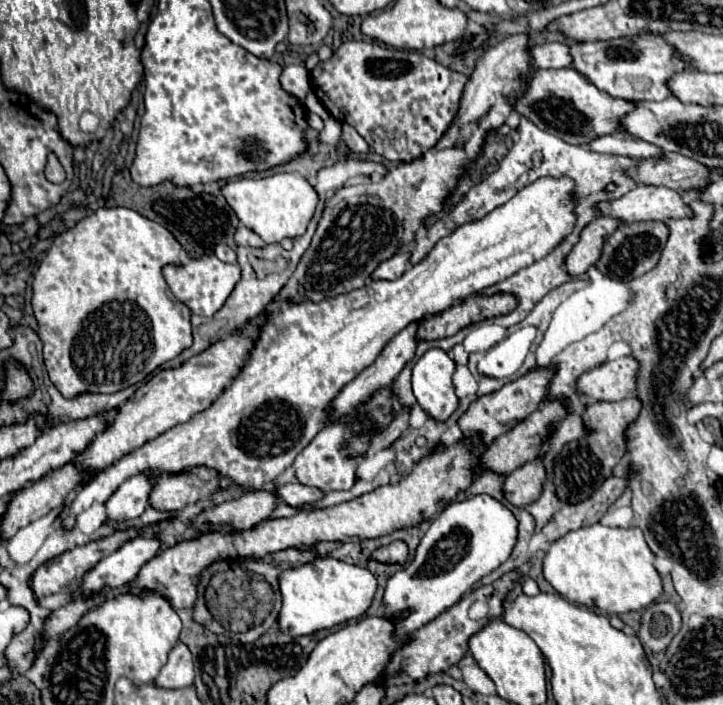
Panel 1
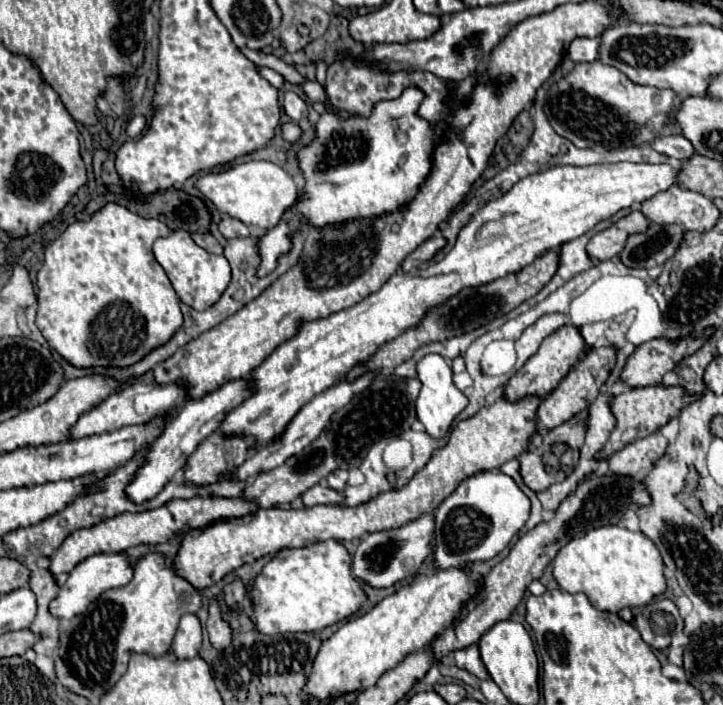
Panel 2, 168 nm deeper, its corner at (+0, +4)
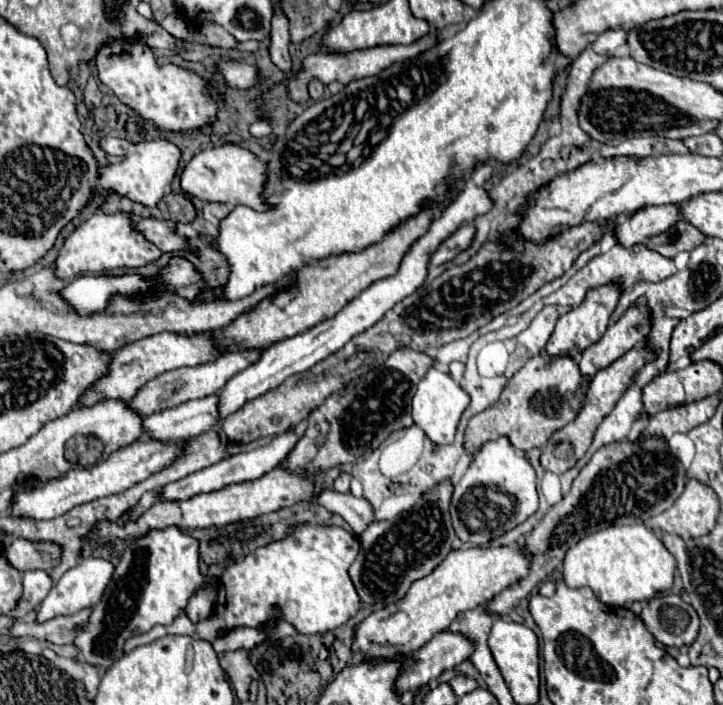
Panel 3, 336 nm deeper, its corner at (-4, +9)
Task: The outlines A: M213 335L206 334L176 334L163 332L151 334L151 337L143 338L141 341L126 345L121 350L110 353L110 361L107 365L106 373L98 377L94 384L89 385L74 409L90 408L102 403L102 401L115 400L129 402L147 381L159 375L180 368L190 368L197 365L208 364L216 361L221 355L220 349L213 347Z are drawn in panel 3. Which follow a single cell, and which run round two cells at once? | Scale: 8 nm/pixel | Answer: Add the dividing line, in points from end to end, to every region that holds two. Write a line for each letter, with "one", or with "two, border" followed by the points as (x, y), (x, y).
A: one

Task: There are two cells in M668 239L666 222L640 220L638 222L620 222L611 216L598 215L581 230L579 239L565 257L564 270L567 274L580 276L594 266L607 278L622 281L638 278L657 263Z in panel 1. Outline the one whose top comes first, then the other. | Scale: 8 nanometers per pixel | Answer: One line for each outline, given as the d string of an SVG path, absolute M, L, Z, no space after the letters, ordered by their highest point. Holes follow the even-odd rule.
M598 215L581 230L579 239L573 245L573 249L565 257L564 270L567 274L580 276L587 272L590 266L594 266L600 256L600 247L609 233L612 233L620 224L611 216Z
M640 220L638 222L620 222L612 233L609 233L600 247L600 256L594 267L603 272L607 278L622 281L638 278L657 263L665 243L668 239L668 228L666 222L655 220Z

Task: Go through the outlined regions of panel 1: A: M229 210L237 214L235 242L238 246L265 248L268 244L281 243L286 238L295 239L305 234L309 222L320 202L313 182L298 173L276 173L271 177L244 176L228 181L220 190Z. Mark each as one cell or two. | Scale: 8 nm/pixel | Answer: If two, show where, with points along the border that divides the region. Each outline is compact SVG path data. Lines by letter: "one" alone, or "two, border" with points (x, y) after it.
A: two, border (238, 224), (244, 224), (252, 229), (267, 244)

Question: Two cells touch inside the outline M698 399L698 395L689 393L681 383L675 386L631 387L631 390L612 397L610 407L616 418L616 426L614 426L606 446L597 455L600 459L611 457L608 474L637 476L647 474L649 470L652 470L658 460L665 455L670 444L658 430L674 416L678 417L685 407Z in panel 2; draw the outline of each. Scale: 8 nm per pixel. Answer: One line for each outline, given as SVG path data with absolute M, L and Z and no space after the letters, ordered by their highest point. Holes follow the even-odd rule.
M681 383L675 386L631 387L631 390L612 397L610 407L614 418L616 418L616 426L614 426L606 446L598 452L597 457L600 459L612 457L615 452L622 450L627 444L631 444L631 442L639 440L639 438L645 438L648 434L653 434L653 432L665 426L674 416L678 417L685 407L698 399L698 395L689 393L688 389Z
M659 431L639 438L612 455L608 474L627 476L647 474L665 455L669 444L668 439Z

